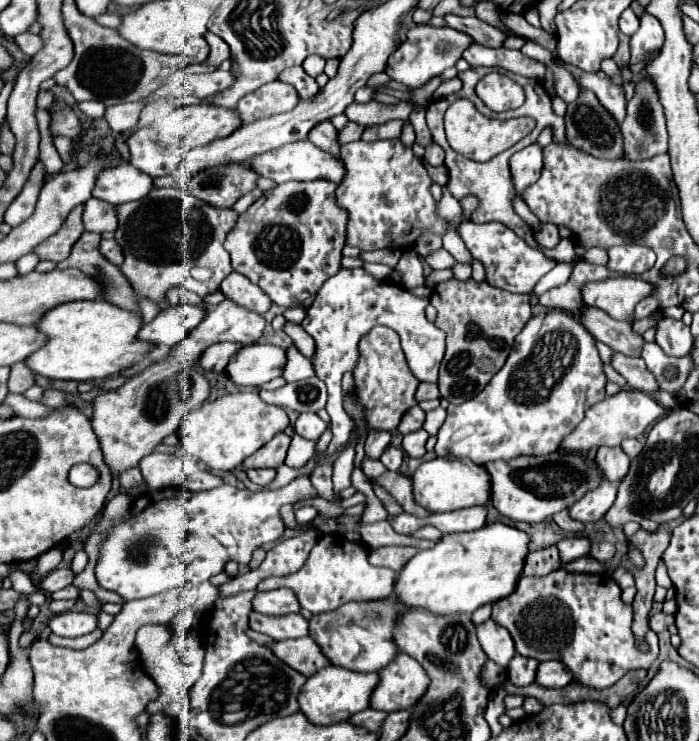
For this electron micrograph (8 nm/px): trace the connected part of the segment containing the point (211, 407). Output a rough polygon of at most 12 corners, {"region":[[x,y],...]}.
{"region":[[240,391],[190,411],[188,455],[230,471],[284,431],[282,407]]}

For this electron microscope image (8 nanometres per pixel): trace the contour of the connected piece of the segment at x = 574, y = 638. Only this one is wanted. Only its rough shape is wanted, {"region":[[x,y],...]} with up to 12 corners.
{"region":[[608,575],[520,577],[492,619],[520,655],[614,685],[658,657],[634,645]]}

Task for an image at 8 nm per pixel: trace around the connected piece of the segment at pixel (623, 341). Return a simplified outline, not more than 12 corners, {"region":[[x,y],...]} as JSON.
{"region":[[586,307],[584,327],[618,353],[640,357],[644,337],[632,323]]}

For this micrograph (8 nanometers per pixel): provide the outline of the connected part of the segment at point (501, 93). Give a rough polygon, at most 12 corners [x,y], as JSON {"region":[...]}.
{"region":[[496,71],[476,85],[492,111],[508,111],[524,103],[524,89]]}

